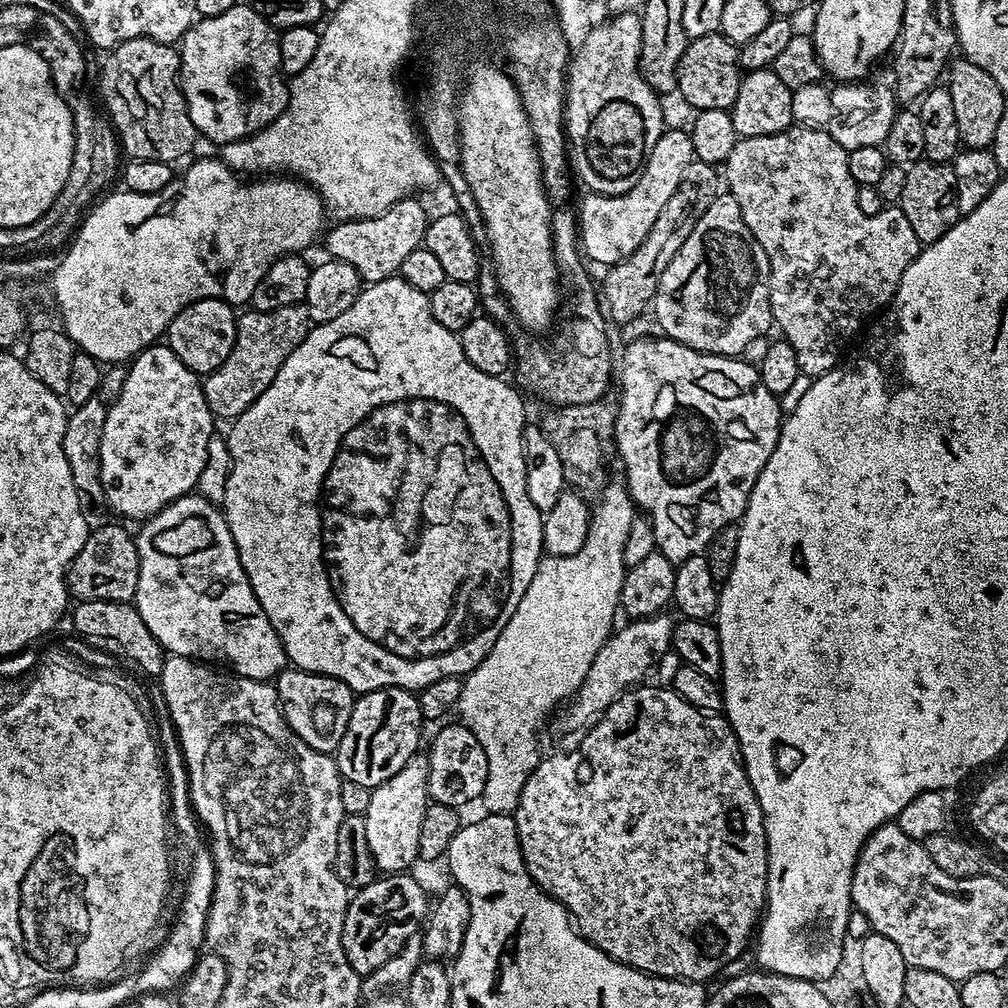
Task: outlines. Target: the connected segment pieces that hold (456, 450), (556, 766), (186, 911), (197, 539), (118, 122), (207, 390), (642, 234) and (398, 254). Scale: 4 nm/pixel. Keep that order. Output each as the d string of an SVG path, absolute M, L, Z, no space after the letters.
M399 400L374 409L362 423L354 426L354 430L350 430L350 434L346 434L344 441L340 443L340 450L324 479L320 527L324 562L328 569L328 580L332 583L332 591L336 594L336 601L344 607L346 618L350 618L356 629L366 634L366 638L370 638L370 642L378 642L378 646L402 658L417 660L423 656L442 654L458 646L467 640L471 633L477 631L480 625L490 626L493 633L501 632L506 626L509 613L502 609L508 587L512 549L510 514L502 498L502 490L498 490L490 470L480 457L480 451L474 446L464 419L450 406L435 404L433 400Z
M637 686L629 688L604 711L604 717L597 720L583 733L580 745L573 750L572 753L560 752L557 756L541 759L540 764L532 771L530 778L526 782L526 786L520 795L520 801L514 813L516 822L516 833L518 834L518 842L522 850L522 858L526 862L526 870L530 874L530 878L534 878L534 882L543 890L547 896L553 896L559 904L561 904L569 916L572 917L577 932L581 936L585 936L590 943L598 946L598 950L602 950L610 958L614 958L618 962L622 962L631 968L637 968L639 972L649 972L651 976L665 976L668 980L695 980L697 982L708 982L711 976L720 976L724 967L730 962L741 959L745 955L744 947L749 944L754 936L754 929L757 927L758 921L761 919L768 894L768 843L766 842L766 830L764 829L764 819L762 818L762 806L758 806L758 798L754 794L754 790L750 786L750 778L748 771L744 769L744 759L740 753L740 747L736 741L735 734L732 733L732 727L728 725L727 719L720 714L709 714L700 711L700 709L690 706L690 702L686 702L677 692L673 692L671 687L664 688L644 688L645 686Z
M206 846L197 848L190 860L192 860L192 872L188 878L186 896L182 900L176 924L174 922L166 934L169 939L168 944L161 944L150 958L148 965L139 969L131 979L131 985L139 996L164 994L179 987L203 949L205 922L213 898L216 867L213 864L211 849Z
M189 494L165 506L157 516L149 516L139 528L140 533L137 531L134 536L140 559L134 603L138 614L142 614L142 622L146 622L165 653L215 662L251 680L268 682L284 671L289 663L286 650L246 578L236 543L217 505L199 494Z
M134 38L107 53L104 69L100 72L100 92L104 95L104 104L108 107L107 119L116 130L120 146L125 157L133 160L157 160L163 164L172 164L180 160L198 141L194 122L190 122L188 107L180 89L180 54L171 44L154 42L150 38Z
M304 304L282 306L269 312L244 311L239 313L234 346L230 354L226 354L226 362L222 362L218 370L207 373L202 380L206 406L210 406L213 417L220 419L221 416L227 422L235 421L260 397L262 390L272 384L282 362L290 358L290 354L308 337L310 331Z
M669 127L654 142L654 150L650 150L650 158L642 170L642 178L628 192L617 196L602 196L599 194L585 195L585 200L578 204L578 231L580 246L593 265L611 266L622 262L650 234L658 214L662 214L662 206L670 202L674 190L682 182L686 170L694 159L692 137L687 131Z
M419 199L399 200L397 204L390 206L390 210L374 218L340 220L333 228L331 225L322 240L322 244L328 247L327 255L352 266L365 285L377 284L397 275L403 260L410 255L410 250L423 245L424 232L428 228L429 213L424 213L423 206L416 200Z

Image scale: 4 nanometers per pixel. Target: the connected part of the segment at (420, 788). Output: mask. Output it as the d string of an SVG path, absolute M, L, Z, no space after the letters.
M417 754L378 787L371 789L369 805L363 814L366 822L366 843L370 846L372 861L384 874L404 874L412 863L418 860L418 833L422 818L429 806L428 799L428 758Z

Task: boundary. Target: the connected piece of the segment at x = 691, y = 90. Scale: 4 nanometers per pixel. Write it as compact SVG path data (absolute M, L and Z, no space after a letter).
M719 31L705 37L689 39L686 50L678 62L676 92L692 110L730 110L734 98L738 98L738 86L742 79L740 50L731 44Z

